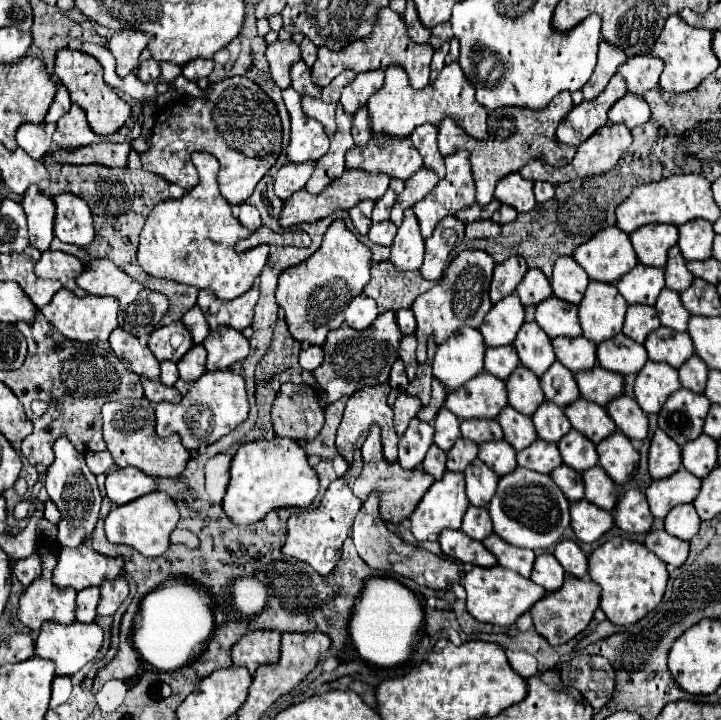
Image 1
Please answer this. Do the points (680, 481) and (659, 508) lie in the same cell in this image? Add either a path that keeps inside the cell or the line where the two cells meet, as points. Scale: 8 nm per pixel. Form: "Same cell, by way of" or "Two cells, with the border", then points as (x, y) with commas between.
Same cell, by way of (665, 490)

